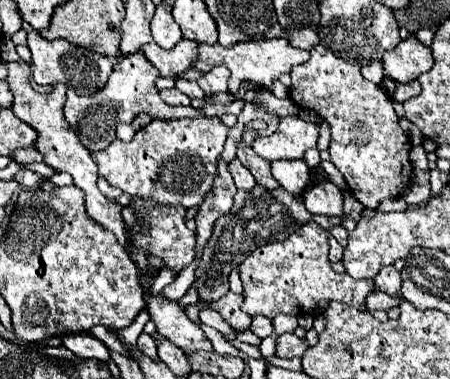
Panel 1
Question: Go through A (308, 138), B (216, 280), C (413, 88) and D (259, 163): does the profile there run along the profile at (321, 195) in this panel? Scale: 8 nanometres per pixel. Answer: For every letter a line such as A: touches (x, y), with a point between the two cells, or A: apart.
A: apart
B: touches (318, 213)
C: apart
D: apart

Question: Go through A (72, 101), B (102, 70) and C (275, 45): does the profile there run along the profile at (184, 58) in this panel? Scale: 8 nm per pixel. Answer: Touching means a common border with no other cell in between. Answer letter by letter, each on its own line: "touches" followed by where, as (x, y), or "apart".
A: touches (152, 63)
B: apart
C: touches (197, 56)

